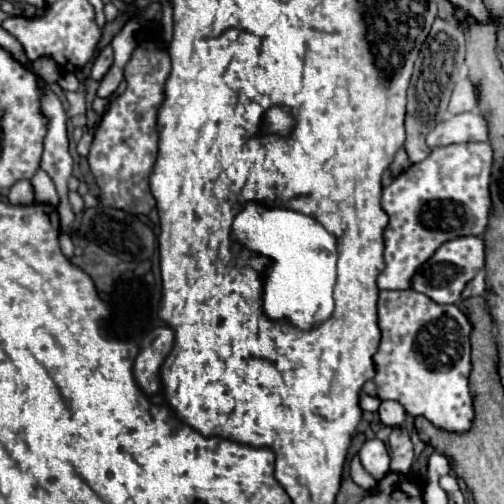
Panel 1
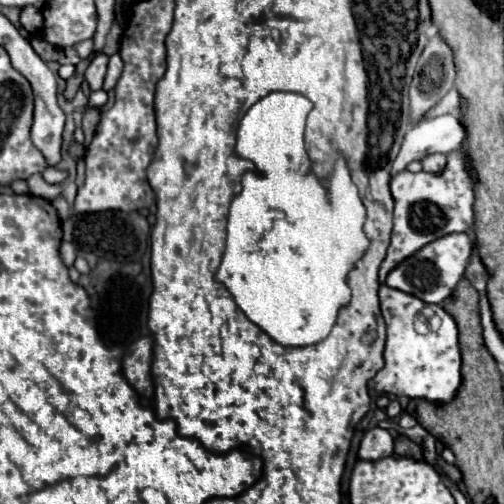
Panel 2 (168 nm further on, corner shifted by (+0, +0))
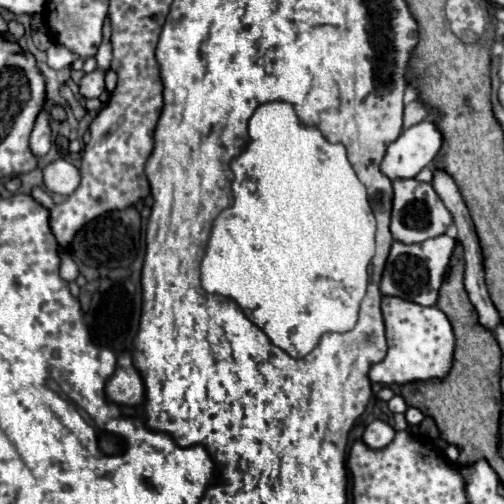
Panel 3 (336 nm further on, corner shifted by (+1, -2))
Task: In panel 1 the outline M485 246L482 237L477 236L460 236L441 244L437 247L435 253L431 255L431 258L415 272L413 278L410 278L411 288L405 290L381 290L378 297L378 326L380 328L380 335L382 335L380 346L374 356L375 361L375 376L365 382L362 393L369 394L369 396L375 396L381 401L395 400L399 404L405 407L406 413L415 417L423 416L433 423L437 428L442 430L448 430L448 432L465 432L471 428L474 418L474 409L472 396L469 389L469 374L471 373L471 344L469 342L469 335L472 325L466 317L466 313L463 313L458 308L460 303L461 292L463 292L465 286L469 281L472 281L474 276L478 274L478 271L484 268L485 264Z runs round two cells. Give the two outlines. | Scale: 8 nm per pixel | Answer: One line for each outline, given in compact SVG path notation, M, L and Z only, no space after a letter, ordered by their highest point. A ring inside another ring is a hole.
M460 236L441 244L437 247L431 258L415 272L413 278L410 278L412 290L425 294L437 302L437 304L455 304L458 305L461 299L461 292L469 281L472 281L478 271L484 268L485 264L485 246L482 237Z
M381 290L378 297L378 326L382 335L374 356L375 376L365 382L362 393L375 396L381 401L395 400L405 407L406 413L423 416L437 428L448 432L465 432L471 428L474 418L472 396L469 389L471 373L471 344L469 335L472 325L458 305L441 305L431 298L405 290Z

